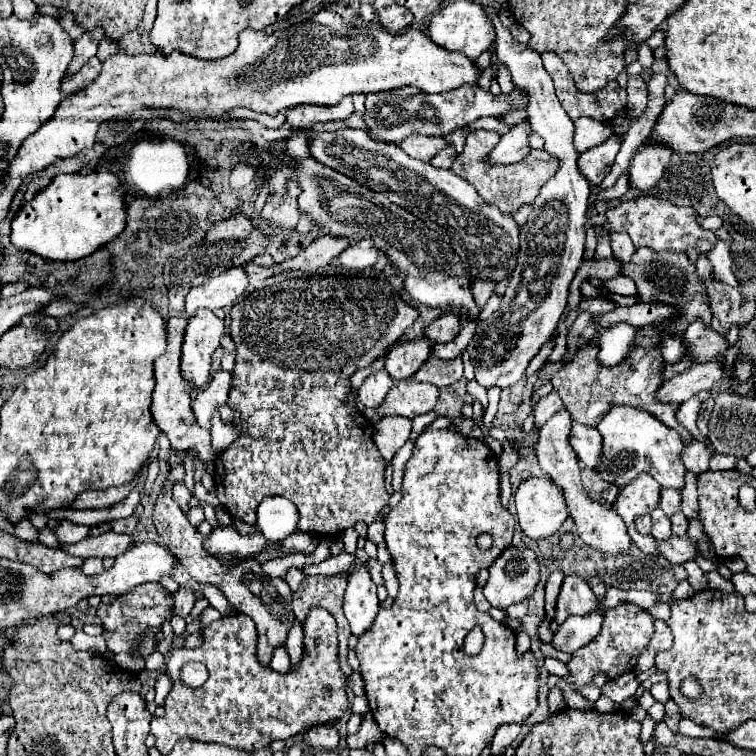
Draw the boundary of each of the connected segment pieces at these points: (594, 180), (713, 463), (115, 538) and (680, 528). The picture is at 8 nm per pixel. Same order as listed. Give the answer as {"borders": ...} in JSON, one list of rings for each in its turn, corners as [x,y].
{"borders":[[[[612,135],[598,147],[592,147],[580,155],[580,159],[578,159],[580,173],[588,179],[588,183],[592,187],[598,187],[602,183],[602,179],[610,173],[610,167],[614,163],[614,157],[616,157],[620,145],[622,145],[620,139]]],[[[716,452],[712,453],[712,457],[709,462],[710,471],[724,471],[734,469],[738,457],[733,455],[724,455]]],[[[108,531],[100,537],[86,537],[76,545],[64,545],[62,549],[70,555],[88,559],[88,557],[118,557],[120,553],[124,553],[130,545],[134,543],[132,535],[126,533],[114,533]]],[[[682,512],[674,514],[671,518],[673,535],[690,541],[688,536],[686,536],[689,522],[689,519]]]]}

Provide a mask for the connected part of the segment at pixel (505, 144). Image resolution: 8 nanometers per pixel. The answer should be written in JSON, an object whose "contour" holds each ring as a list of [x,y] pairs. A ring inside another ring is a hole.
{"contour":[[[528,121],[514,125],[510,133],[500,137],[500,143],[488,155],[488,163],[490,165],[510,165],[510,163],[522,161],[530,153],[528,133],[530,133]]]}

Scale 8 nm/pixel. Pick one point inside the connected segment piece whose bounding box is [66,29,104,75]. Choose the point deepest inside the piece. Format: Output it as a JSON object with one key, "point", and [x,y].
{"point":[86,47]}

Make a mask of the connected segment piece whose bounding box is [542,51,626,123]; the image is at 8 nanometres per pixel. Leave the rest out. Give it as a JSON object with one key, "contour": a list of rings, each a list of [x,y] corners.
{"contour":[[[544,51],[542,53],[542,61],[544,61],[544,69],[548,71],[548,75],[552,77],[554,81],[554,87],[556,87],[556,95],[558,95],[558,101],[562,103],[564,111],[568,113],[568,117],[572,121],[580,119],[580,117],[592,117],[596,121],[602,121],[602,123],[610,123],[620,111],[624,111],[626,107],[626,89],[622,89],[616,81],[608,81],[602,89],[598,91],[592,91],[592,93],[582,93],[578,91],[578,87],[574,85],[574,79],[568,71],[568,67],[564,65],[564,61],[552,53],[552,51]]]}

